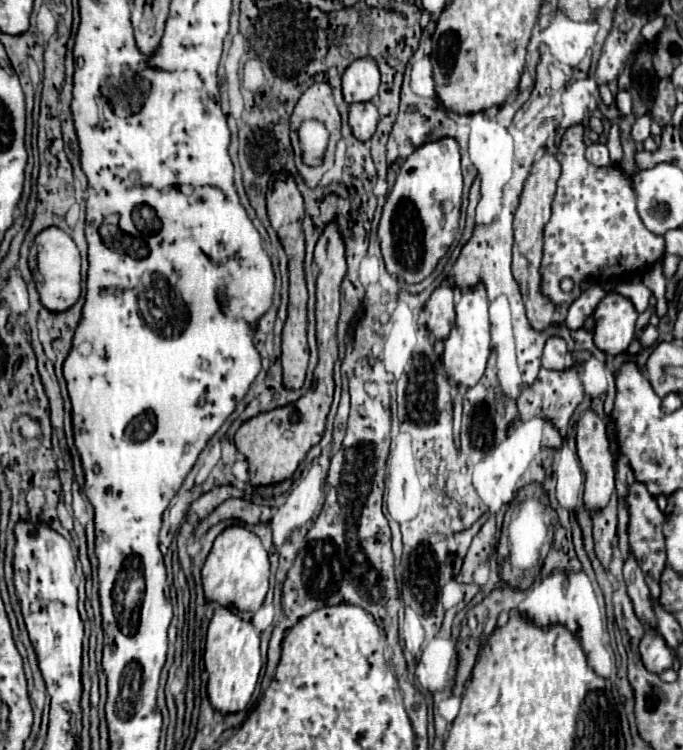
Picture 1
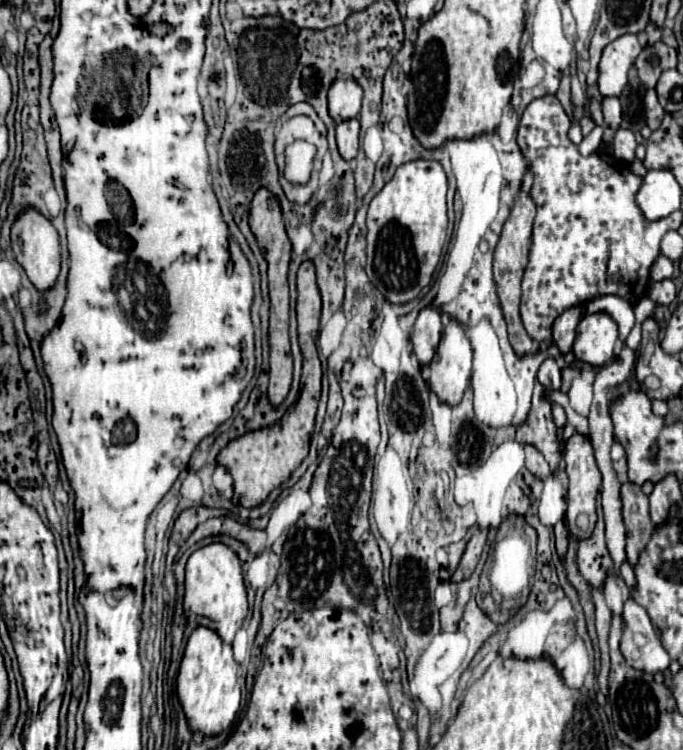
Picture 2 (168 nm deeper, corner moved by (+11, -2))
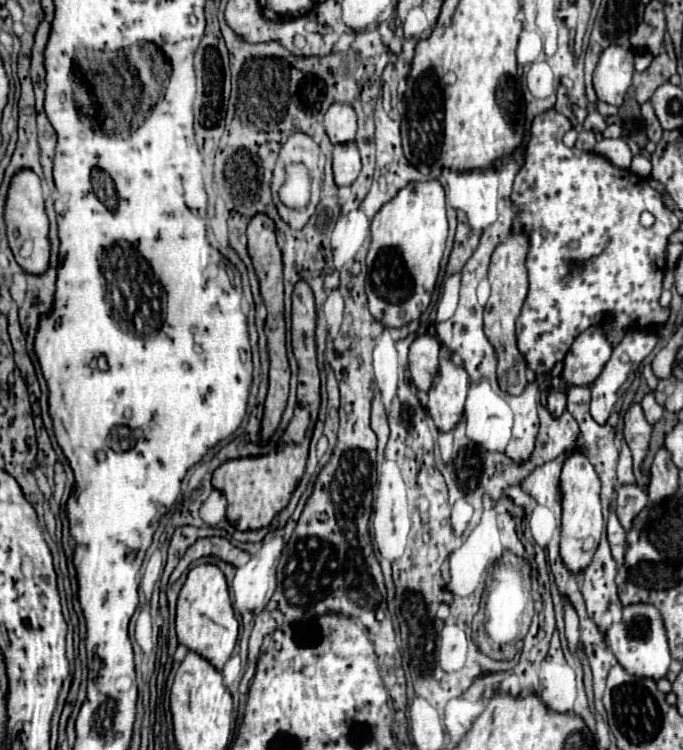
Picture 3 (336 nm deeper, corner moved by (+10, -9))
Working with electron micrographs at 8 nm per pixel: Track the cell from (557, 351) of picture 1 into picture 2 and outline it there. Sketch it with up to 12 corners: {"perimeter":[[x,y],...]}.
{"perimeter":[[547,358],[537,378],[545,388],[559,390],[561,368]]}

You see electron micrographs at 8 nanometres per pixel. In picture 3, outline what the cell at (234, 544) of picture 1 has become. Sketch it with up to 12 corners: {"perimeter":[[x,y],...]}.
{"perimeter":[[218,567],[190,569],[178,595],[180,645],[218,671],[238,621]]}

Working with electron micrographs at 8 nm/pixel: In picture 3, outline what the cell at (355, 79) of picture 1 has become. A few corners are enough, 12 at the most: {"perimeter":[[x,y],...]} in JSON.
{"perimeter":[[334,103],[324,115],[332,145],[350,143],[356,135],[356,113]]}

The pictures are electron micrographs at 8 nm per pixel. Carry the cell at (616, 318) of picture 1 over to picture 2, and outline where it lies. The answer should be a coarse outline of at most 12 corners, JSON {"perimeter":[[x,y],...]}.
{"perimeter":[[605,312],[585,314],[573,354],[603,366],[613,358],[619,332]]}

